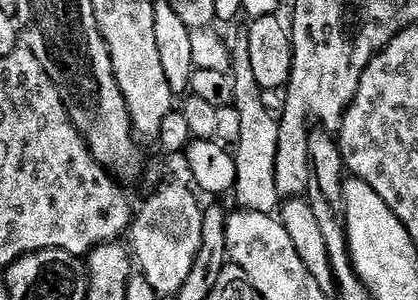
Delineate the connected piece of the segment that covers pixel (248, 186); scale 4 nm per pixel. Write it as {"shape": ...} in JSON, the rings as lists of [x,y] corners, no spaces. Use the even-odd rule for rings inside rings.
{"shape":[[[244,36],[229,39],[234,100],[240,112],[240,140],[233,151],[236,172],[234,190],[238,194],[237,205],[254,213],[273,215],[280,206],[280,195],[276,188],[276,150],[280,140],[279,119],[266,107],[264,92],[252,76],[252,60],[248,56],[248,40]]]}

